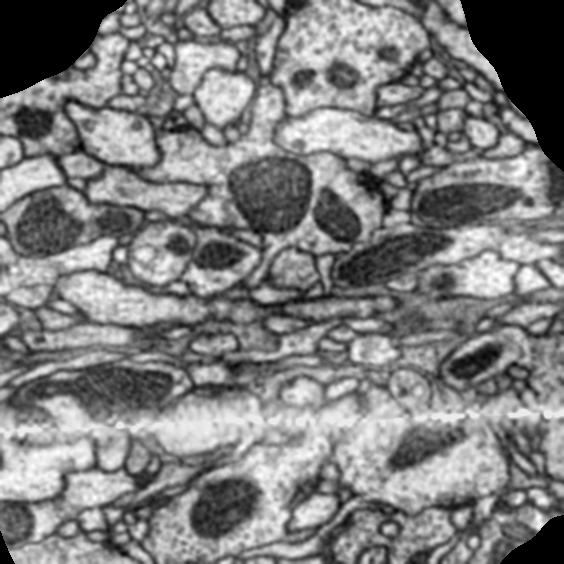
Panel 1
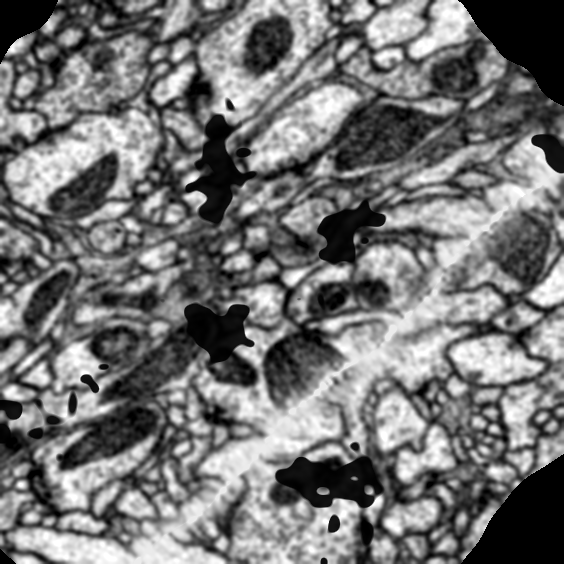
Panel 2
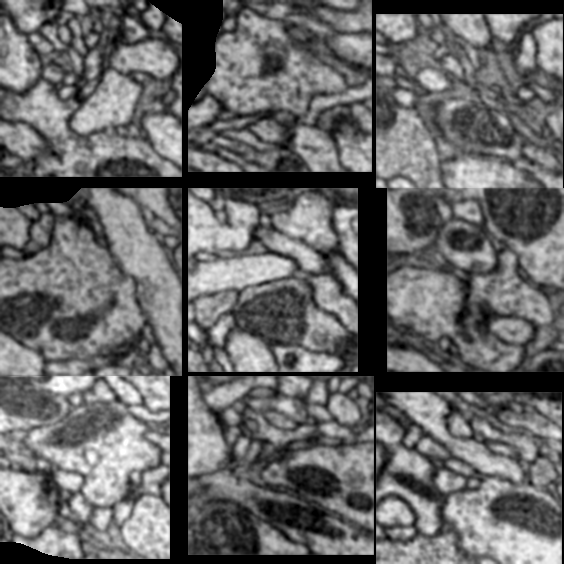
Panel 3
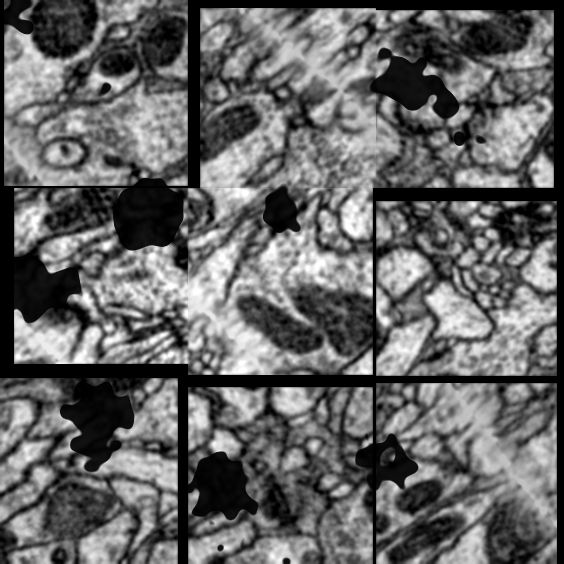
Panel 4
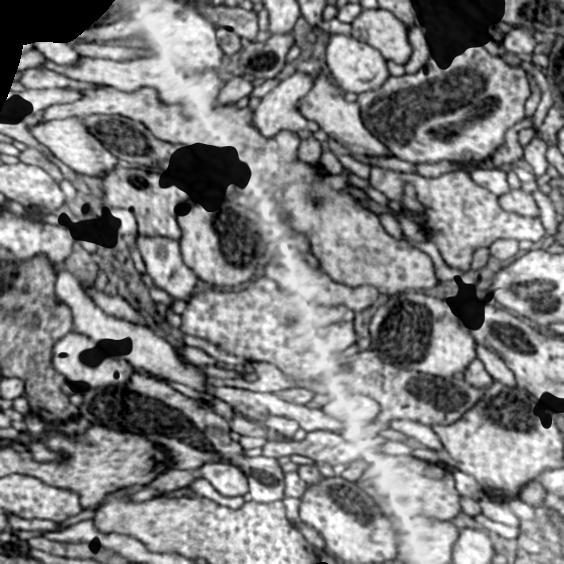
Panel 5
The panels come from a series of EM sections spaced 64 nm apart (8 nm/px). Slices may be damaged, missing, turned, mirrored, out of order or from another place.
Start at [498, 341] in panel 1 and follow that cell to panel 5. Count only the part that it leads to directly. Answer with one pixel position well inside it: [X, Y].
[504, 440]

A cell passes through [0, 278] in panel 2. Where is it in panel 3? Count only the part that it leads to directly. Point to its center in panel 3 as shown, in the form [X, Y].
[79, 507]

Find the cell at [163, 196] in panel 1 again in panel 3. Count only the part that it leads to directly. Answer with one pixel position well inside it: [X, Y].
[20, 139]

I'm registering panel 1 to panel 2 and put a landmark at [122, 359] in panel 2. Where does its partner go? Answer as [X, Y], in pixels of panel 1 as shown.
[439, 269]

